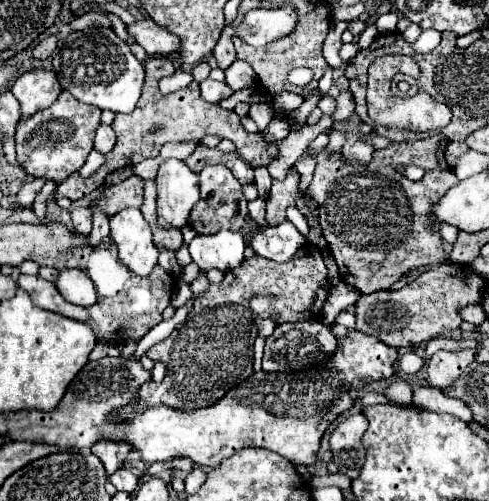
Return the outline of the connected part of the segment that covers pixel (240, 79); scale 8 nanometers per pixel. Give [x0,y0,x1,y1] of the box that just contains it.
[225,60,255,90]

